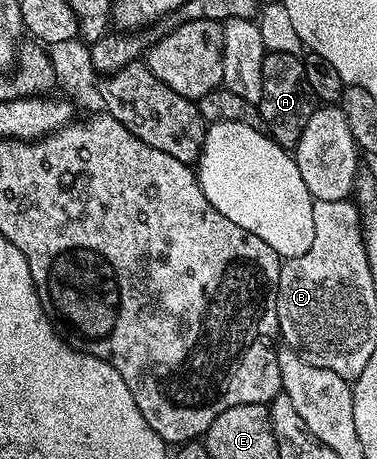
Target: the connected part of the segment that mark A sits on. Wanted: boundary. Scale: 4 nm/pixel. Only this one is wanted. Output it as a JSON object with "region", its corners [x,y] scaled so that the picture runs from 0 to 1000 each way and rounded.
{"region":[[[703,113],[695,137],[695,216],[684,227],[714,298],[740,316],[782,320],[801,285],[812,285],[812,268],[822,268],[822,251],[833,251],[844,233],[822,172],[812,172],[812,146],[788,118]]]}

